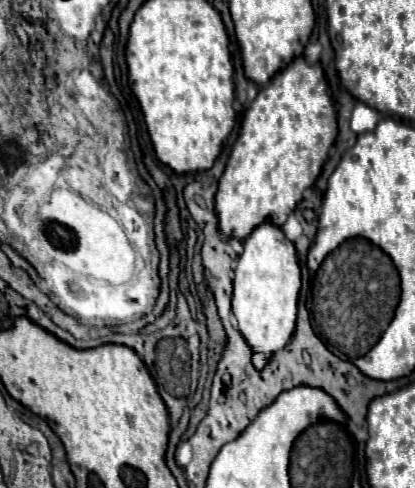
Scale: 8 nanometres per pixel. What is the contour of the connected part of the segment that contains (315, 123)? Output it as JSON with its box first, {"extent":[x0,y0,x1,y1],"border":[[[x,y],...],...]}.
{"extent":[217,58,337,240],"border":[[[295,58],[283,72],[279,72],[265,90],[259,90],[257,98],[245,112],[239,138],[233,144],[231,156],[217,184],[217,218],[219,230],[225,240],[245,240],[257,226],[271,222],[273,226],[283,226],[287,216],[295,212],[303,198],[303,192],[315,185],[323,163],[328,159],[329,150],[337,136],[337,114],[333,100],[327,94],[327,82],[319,64],[309,66],[303,58]]]}

